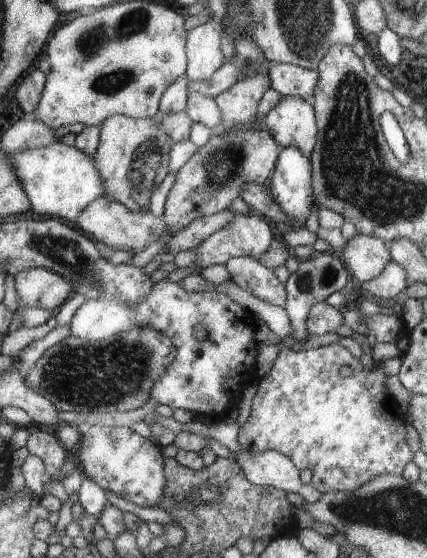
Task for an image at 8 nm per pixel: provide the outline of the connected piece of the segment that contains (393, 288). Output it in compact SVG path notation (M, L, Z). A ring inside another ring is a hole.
M390 261L382 273L369 281L358 284L356 290L360 298L364 298L364 295L370 292L374 297L388 300L388 298L394 298L399 292L403 292L406 280L406 269L396 261Z

